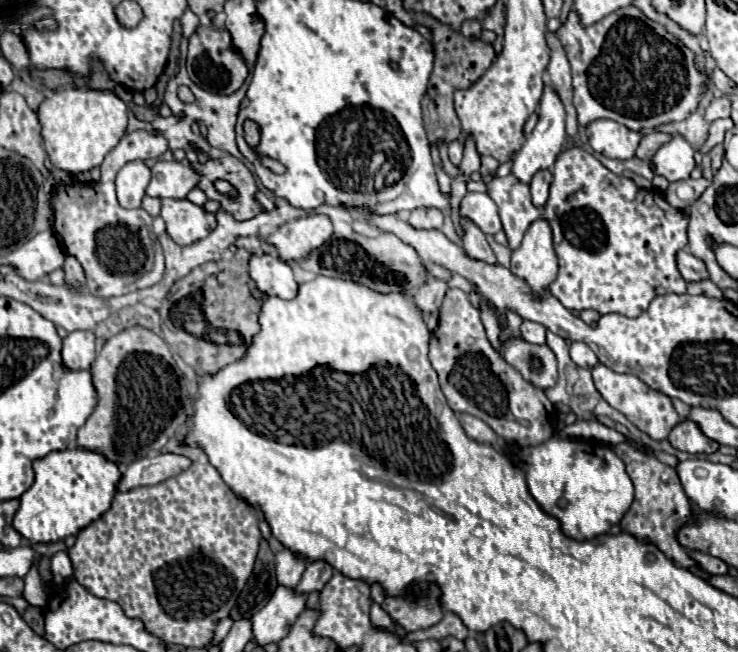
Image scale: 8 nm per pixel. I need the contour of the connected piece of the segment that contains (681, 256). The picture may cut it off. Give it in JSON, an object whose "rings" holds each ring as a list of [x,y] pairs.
{"rings":[[[686,251],[678,253],[678,269],[680,269],[686,283],[708,279],[708,271],[704,267],[704,261],[696,259],[692,253],[686,253]]]}

